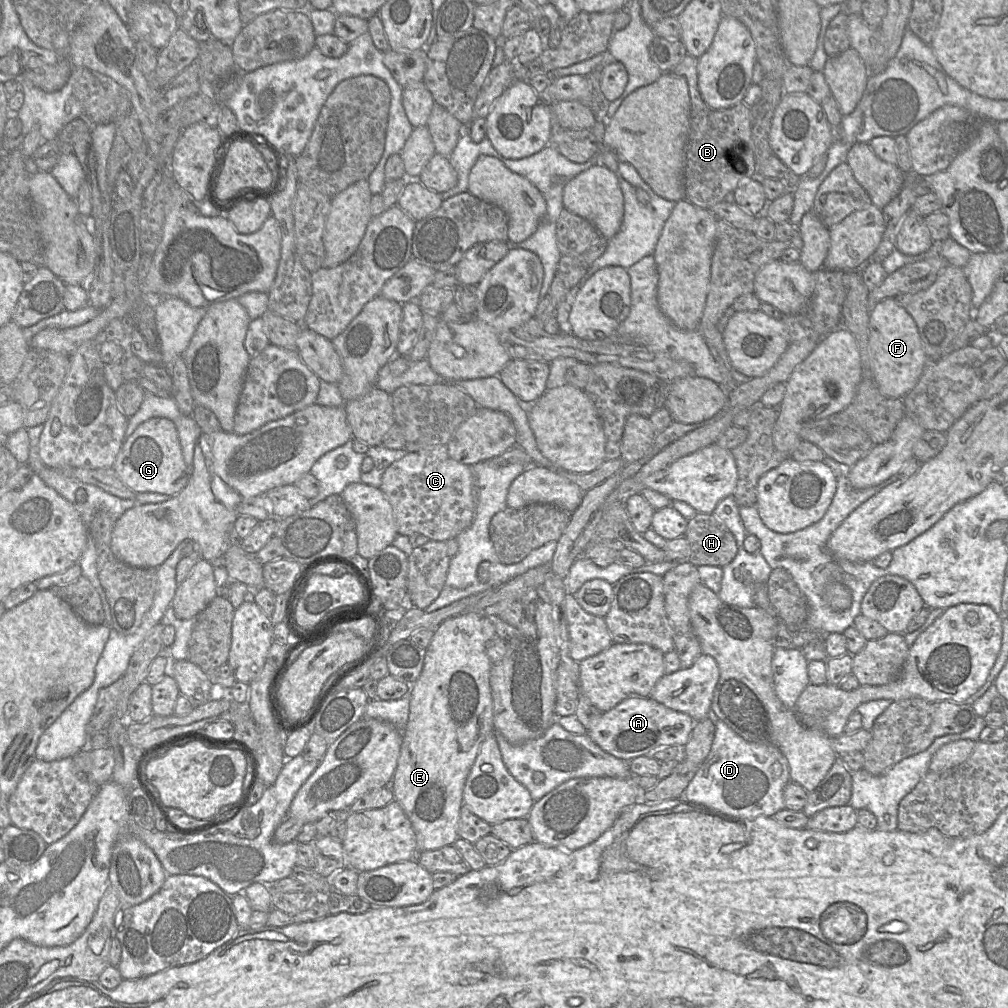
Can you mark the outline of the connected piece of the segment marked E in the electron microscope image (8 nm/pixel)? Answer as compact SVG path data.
M469 612L445 620L434 630L421 674L411 685L410 713L402 730L400 755L393 775L393 795L411 822L418 853L452 845L459 838L464 785L481 744L494 732L490 687L492 662L487 656L486 644L495 636L494 624L485 615Z

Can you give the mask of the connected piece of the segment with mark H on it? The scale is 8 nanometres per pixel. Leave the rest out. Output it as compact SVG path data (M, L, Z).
M696 513L688 523L684 537L690 545L689 563L724 567L737 554L737 544L729 529L712 513Z

